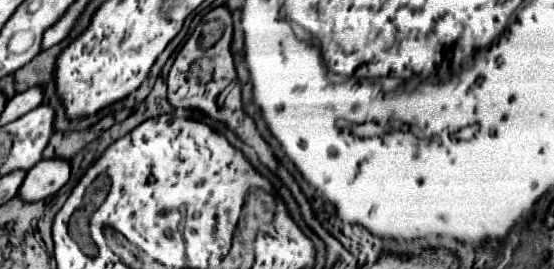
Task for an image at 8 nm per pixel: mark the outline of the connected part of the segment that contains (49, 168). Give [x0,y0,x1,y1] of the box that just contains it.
[18,158,70,202]

